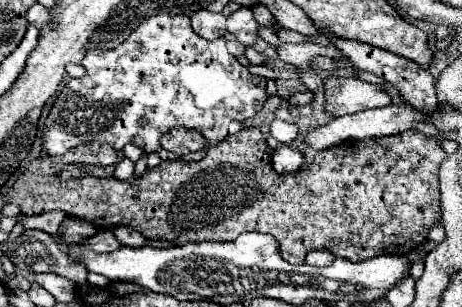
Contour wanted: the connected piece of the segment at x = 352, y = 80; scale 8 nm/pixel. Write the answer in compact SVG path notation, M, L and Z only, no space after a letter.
M340 75L326 77L324 95L326 95L324 109L332 117L390 105L390 95L380 85L372 85L356 77Z

